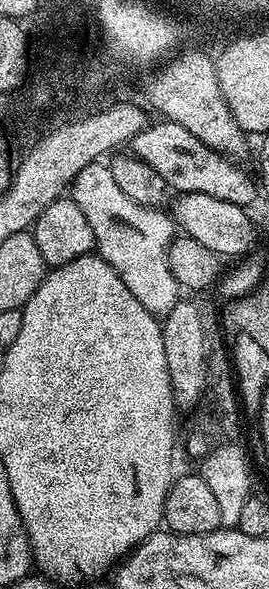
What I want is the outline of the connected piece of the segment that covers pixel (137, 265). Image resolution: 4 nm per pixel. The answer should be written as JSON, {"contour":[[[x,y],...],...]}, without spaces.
{"contour":[[[106,162],[89,164],[84,166],[84,170],[80,170],[80,174],[76,174],[72,185],[72,199],[76,202],[76,206],[80,206],[84,218],[88,218],[88,223],[92,226],[97,255],[101,256],[104,262],[108,262],[108,266],[118,271],[124,286],[132,290],[132,295],[140,301],[140,306],[144,306],[144,310],[148,310],[156,317],[164,318],[180,299],[180,289],[168,266],[166,253],[167,247],[174,241],[176,235],[176,225],[171,213],[164,212],[161,207],[141,205],[140,202],[128,198],[112,178],[112,170]]]}

